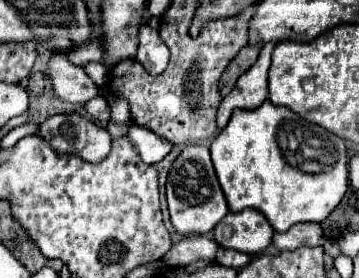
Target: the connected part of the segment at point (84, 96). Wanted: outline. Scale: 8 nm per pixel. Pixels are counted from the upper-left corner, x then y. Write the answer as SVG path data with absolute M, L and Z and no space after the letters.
M53 55L49 61L49 77L55 93L69 103L85 103L99 95L99 87L89 79L83 67L69 63L63 55Z

